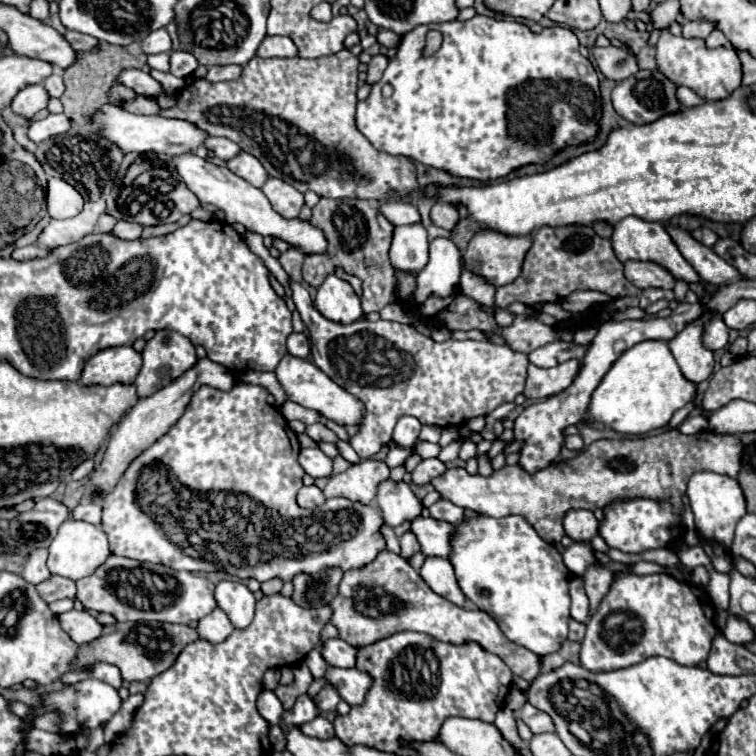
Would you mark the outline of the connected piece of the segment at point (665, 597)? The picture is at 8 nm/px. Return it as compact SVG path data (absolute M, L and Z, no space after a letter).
M619 573L587 621L587 633L581 641L581 665L589 671L613 671L655 655L669 657L681 665L697 665L707 659L717 633L715 609L705 601L705 593L699 587L667 573L643 577Z

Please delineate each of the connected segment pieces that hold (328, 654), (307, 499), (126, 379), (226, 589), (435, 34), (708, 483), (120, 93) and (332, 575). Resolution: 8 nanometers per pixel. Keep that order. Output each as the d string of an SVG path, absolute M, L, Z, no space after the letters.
M327 639L321 647L321 655L333 667L353 667L357 659L357 649L341 639Z
M315 485L301 487L301 491L297 493L297 503L305 509L313 509L313 507L321 505L323 501L325 501L325 495L321 495L321 489Z
M109 347L95 353L83 369L81 385L133 385L141 369L141 355L133 347Z
M221 581L215 587L215 601L235 629L245 629L253 621L255 597L243 583Z
M431 30L426 36L426 50L424 50L424 56L433 55L441 47L443 36L437 30Z
M701 471L689 479L687 497L689 497L689 507L695 515L695 529L697 529L699 537L705 541L711 541L711 543L719 543L725 549L729 549L733 543L735 525L747 513L745 497L743 497L737 481L727 477L727 475Z
M115 81L113 87L109 89L109 101L113 105L123 105L123 103L129 103L129 101L135 101L135 99L137 99L137 93L131 87L125 87L119 81Z
M325 569L325 571L319 571L315 575L297 575L293 579L293 595L291 599L301 605L301 607L321 607L321 605L327 605L335 595L337 595L337 585L343 577L343 571L341 569Z

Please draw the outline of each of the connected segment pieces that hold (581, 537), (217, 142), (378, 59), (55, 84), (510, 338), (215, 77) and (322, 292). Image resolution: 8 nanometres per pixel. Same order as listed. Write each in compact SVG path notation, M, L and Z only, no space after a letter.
M571 509L563 519L563 527L573 541L591 541L597 535L599 521L595 519L593 511Z
M207 137L207 139L203 141L203 145L205 145L209 151L213 151L215 157L219 157L219 159L223 159L223 161L235 157L235 155L241 151L241 147L239 147L237 143L229 141L229 139L225 139L225 137Z
M375 55L375 57L371 59L371 63L369 63L369 71L367 71L367 83L369 83L369 85L377 83L377 81L381 79L381 75L383 75L385 67L387 67L387 57L385 57L385 55Z
M55 71L53 75L49 75L49 77L43 81L43 85L45 85L45 89L47 89L47 95L49 95L49 97L61 97L61 95L63 95L63 91L65 91L61 71Z
M517 315L511 327L501 327L501 337L505 345L513 351L531 353L537 347L543 347L557 339L555 327L547 327L537 319L529 319L527 315Z
M215 65L215 67L209 67L205 79L207 81L231 81L231 79L237 79L239 75L241 75L239 65Z
M329 275L317 289L315 307L323 317L337 323L353 323L365 317L359 295L349 281L343 281L337 275Z

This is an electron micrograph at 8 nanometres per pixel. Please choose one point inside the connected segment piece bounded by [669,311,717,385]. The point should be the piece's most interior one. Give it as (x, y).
(696, 362)

